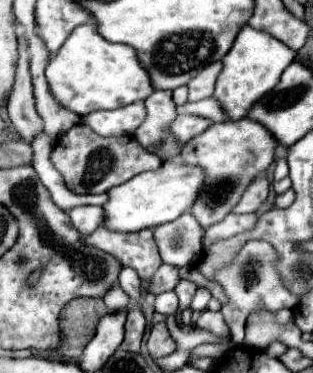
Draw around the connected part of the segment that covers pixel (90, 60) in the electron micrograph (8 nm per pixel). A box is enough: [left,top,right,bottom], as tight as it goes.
[45,23,153,117]

